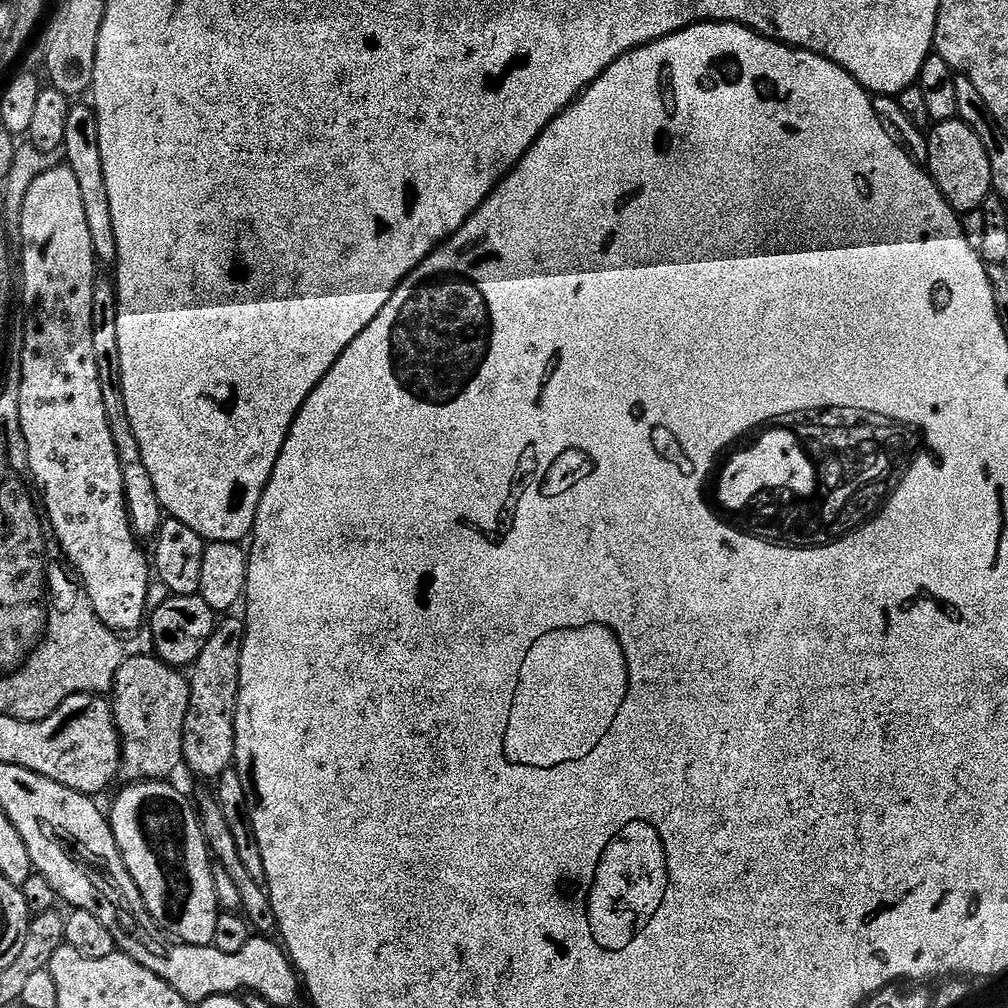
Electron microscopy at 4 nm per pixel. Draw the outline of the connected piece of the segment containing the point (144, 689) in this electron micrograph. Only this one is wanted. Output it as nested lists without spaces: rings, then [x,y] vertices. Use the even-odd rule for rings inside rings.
[[[156,654],[150,656],[129,655],[114,677],[110,703],[116,719],[117,734],[122,741],[121,765],[125,781],[168,780],[176,767],[184,764],[184,727],[190,706],[192,686],[189,677],[179,667],[165,664]]]

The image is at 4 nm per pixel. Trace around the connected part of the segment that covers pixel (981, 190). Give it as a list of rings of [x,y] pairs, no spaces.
[[[953,118],[935,123],[928,135],[926,168],[929,173],[934,174],[940,193],[957,213],[977,211],[993,191],[990,158],[977,132],[964,120]]]

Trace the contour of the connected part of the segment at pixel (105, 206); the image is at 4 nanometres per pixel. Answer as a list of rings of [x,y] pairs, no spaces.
[[[78,102],[71,105],[63,144],[68,168],[74,170],[74,176],[78,178],[78,187],[82,190],[86,222],[90,226],[90,242],[94,242],[97,261],[101,265],[115,265],[117,263],[117,236],[114,234],[114,218],[110,214],[110,194],[106,194],[106,174],[102,170],[102,150],[98,142],[95,109],[89,103]]]

